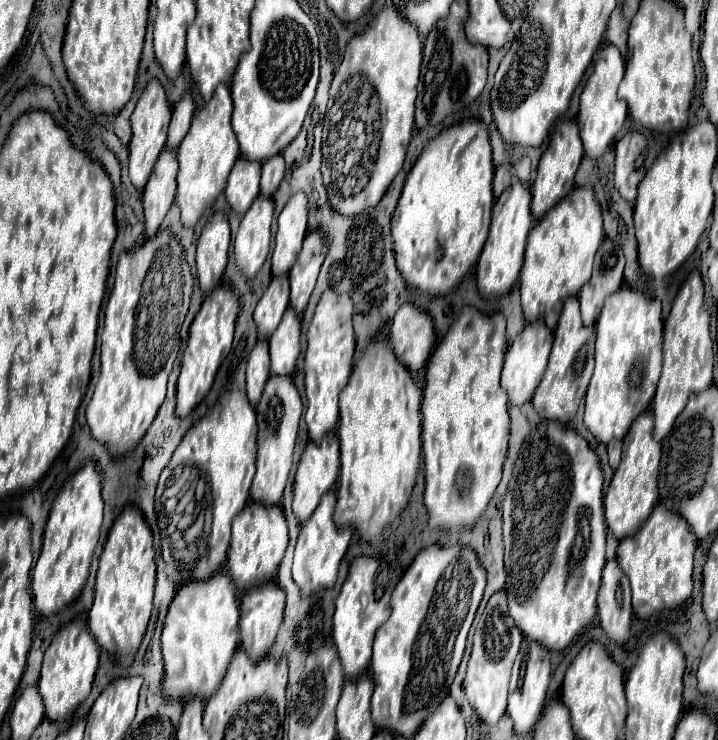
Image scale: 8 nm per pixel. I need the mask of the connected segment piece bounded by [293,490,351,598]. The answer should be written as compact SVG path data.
M327 492L321 498L321 504L313 512L313 516L301 526L299 540L295 546L295 560L293 560L293 580L301 588L301 594L307 598L319 590L333 588L339 572L339 564L347 552L351 530L349 528L337 528L333 522L333 508L335 508L337 496L335 492Z

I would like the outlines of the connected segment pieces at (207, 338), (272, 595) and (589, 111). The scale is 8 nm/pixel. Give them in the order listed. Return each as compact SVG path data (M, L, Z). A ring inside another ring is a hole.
M221 284L219 288L213 290L213 294L205 298L199 314L195 316L189 328L189 344L181 358L181 374L177 380L177 416L185 418L211 390L217 370L231 350L237 312L239 312L239 298L227 284Z
M267 582L259 588L249 590L241 600L241 646L247 650L251 660L263 660L269 652L269 648L275 642L277 630L283 622L283 608L285 608L285 592L275 584Z
M605 44L595 60L593 74L589 76L589 80L581 92L581 110L579 110L579 118L577 118L579 130L581 130L581 140L585 146L585 156L589 156L589 158L603 156L627 120L627 104L617 98L617 86L623 80L623 72L625 72L625 60L621 58L619 50L615 46Z

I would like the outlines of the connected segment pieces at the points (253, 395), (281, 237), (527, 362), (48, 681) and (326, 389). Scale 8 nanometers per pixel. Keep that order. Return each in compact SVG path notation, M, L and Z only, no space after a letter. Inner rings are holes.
M259 340L247 360L247 398L253 406L261 398L261 392L269 380L269 346Z
M295 192L285 204L283 212L279 214L275 250L271 258L273 276L289 274L291 266L295 264L301 252L305 234L307 234L307 196L303 192Z
M537 320L533 324L527 324L525 330L509 346L509 350L505 354L503 374L501 374L501 386L505 388L511 404L521 406L521 404L525 404L525 402L529 402L533 398L533 392L539 386L541 376L543 376L543 372L547 368L551 344L553 344L553 332L541 320Z
M83 618L73 620L71 624L67 624L57 632L53 642L45 650L45 660L43 660L41 680L39 680L39 692L43 696L43 704L49 720L53 722L65 720L77 710L81 702L87 700L97 664L99 664L99 646L95 644Z
M333 290L323 292L313 322L307 332L305 354L305 394L307 412L305 422L311 440L321 440L339 422L339 394L347 386L353 370L355 334L353 334L353 302L349 296L337 296Z

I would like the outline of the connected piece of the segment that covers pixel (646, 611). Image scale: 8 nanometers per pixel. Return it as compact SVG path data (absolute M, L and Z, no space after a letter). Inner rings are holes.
M657 504L647 522L635 536L623 538L617 546L617 564L631 580L633 590L633 612L639 618L649 618L665 608L677 608L693 592L693 554L697 548L697 538L693 536L685 520Z

